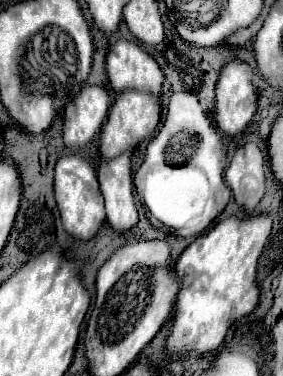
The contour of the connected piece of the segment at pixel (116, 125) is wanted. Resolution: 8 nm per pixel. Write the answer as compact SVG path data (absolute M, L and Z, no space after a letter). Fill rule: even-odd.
M125 91L125 93L117 95L117 99L111 107L109 119L101 131L101 139L99 139L101 159L111 161L111 159L119 157L121 153L135 149L143 139L153 135L155 127L159 125L159 117L161 117L159 97L149 97L149 93L137 93L137 91Z

